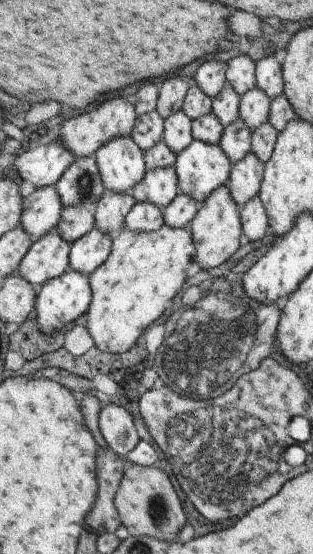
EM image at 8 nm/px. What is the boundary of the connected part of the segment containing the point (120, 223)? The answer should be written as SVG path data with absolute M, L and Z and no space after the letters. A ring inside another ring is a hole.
M107 190L98 202L97 225L112 236L128 228L127 217L137 207L138 199L132 193Z

